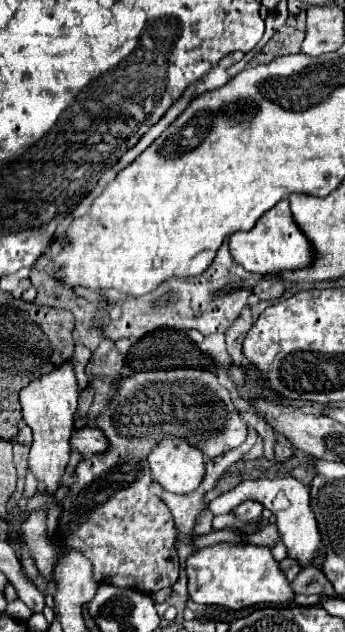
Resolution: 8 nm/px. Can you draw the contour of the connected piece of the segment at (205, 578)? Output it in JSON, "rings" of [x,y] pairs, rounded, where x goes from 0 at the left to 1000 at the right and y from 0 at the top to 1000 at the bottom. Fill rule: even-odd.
{"rings":[[[632,858],[620,864],[574,867],[539,883],[545,946],[568,956],[626,956],[672,965],[696,965],[736,956],[835,959],[846,953],[846,930],[829,911],[806,905],[806,892],[783,873],[783,864],[742,861],[667,861]]]}

